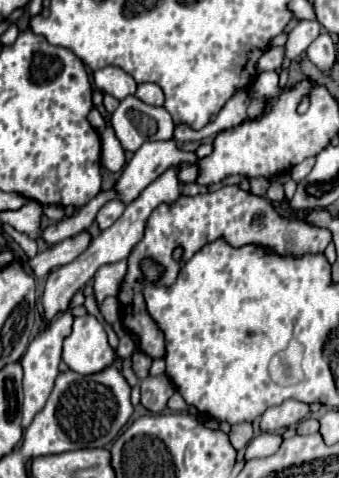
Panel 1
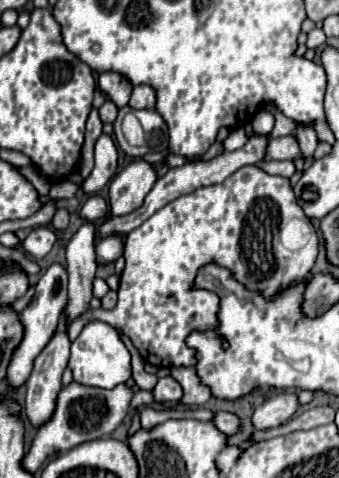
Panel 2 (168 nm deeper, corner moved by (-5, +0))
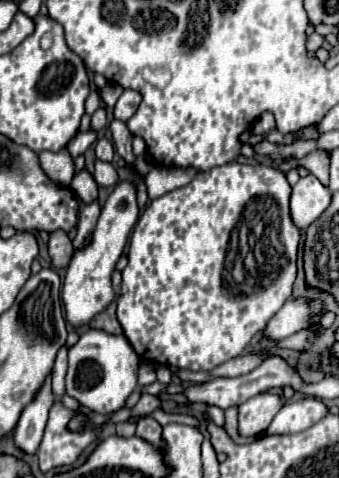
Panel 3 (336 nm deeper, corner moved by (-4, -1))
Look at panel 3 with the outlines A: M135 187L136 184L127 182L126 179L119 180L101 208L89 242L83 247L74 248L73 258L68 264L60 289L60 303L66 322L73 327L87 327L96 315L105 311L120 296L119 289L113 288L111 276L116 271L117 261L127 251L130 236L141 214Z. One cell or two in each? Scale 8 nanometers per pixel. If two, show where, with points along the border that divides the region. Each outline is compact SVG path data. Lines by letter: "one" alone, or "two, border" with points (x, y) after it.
A: one

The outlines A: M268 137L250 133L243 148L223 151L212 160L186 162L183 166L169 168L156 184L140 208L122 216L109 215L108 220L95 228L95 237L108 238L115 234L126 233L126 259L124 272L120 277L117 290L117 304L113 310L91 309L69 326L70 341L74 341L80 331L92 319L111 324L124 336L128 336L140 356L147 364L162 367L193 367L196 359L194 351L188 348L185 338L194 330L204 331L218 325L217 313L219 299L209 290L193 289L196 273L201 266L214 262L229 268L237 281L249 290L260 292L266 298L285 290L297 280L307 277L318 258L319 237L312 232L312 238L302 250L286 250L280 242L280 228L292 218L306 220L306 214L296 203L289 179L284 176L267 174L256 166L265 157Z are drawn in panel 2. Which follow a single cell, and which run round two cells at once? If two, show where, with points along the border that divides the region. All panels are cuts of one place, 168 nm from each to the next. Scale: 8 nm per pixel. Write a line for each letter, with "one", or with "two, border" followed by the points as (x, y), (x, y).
A: two, border (254, 165), (244, 165), (219, 183), (199, 187), (189, 193), (171, 199), (127, 234)

